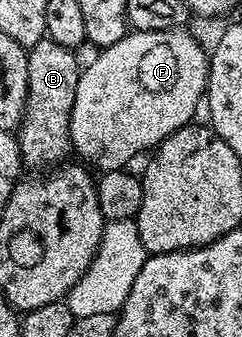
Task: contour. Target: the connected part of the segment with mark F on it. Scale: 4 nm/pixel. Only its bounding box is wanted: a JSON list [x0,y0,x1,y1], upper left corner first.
[70,27,208,172]

